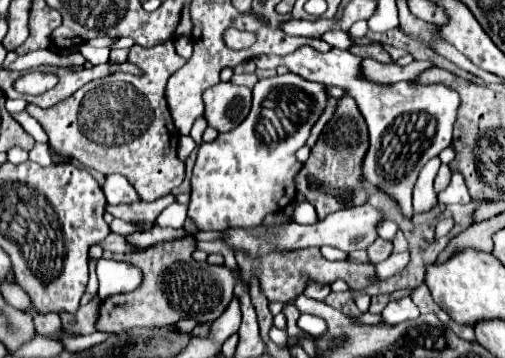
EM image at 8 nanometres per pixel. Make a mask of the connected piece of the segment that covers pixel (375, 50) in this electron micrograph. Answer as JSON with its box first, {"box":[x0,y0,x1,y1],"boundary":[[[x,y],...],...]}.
{"box":[350,45,392,63],"boundary":[[[354,45],[354,47],[350,47],[350,53],[360,55],[364,59],[370,57],[370,59],[376,59],[380,63],[392,63],[388,51],[382,45]]]}

